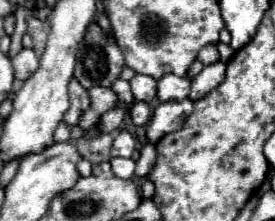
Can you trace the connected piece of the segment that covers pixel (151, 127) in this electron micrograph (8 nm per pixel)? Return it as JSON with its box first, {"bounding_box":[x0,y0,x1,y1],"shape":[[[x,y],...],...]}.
{"bounding_box":[146,98,192,144],"shape":[[[190,98],[158,104],[158,108],[152,112],[152,118],[146,126],[148,142],[156,144],[164,134],[180,130],[190,114],[192,114],[192,100]]]}

